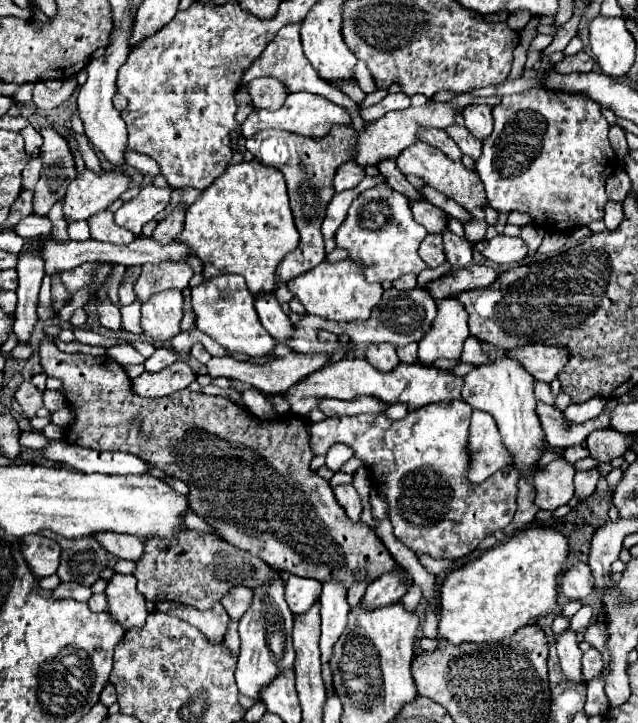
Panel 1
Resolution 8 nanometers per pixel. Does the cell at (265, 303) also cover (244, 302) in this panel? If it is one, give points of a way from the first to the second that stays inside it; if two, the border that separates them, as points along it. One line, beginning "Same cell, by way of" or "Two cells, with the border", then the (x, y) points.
Two cells, with the border (255, 297), (254, 304), (256, 312), (260, 317), (260, 322), (277, 343)

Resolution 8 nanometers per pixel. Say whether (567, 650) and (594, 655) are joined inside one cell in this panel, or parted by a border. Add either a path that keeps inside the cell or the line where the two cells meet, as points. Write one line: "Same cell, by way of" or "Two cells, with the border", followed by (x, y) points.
Two cells, with the border (583, 653), (581, 665), (582, 676), (585, 683)

